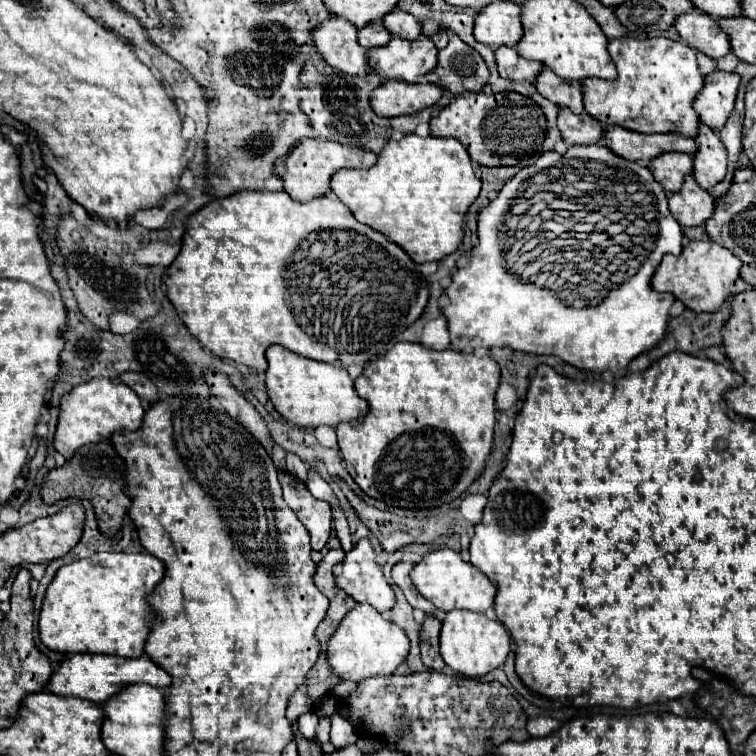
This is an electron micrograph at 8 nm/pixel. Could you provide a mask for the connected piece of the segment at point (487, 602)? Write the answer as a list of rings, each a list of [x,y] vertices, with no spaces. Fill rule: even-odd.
[[[436,549],[432,553],[426,553],[422,561],[410,571],[410,579],[414,587],[418,589],[418,593],[424,599],[432,601],[442,611],[468,609],[476,613],[486,613],[486,609],[492,607],[494,597],[496,597],[494,583],[474,565],[464,563],[462,557],[452,549]]]

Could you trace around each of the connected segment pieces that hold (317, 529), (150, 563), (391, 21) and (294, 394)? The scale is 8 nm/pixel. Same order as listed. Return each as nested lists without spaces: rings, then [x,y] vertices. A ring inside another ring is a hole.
[[[280,471],[280,481],[282,481],[282,493],[284,493],[286,505],[298,515],[298,519],[308,529],[312,549],[320,551],[326,545],[332,531],[330,505],[326,501],[312,497],[306,485],[286,471]]]
[[[96,553],[94,557],[68,563],[58,569],[52,579],[42,611],[40,611],[40,639],[42,643],[60,653],[106,653],[122,657],[142,657],[148,631],[156,619],[154,609],[150,609],[148,595],[154,591],[164,577],[164,563],[150,553]]]
[[[394,9],[390,15],[384,17],[384,27],[392,35],[398,35],[402,39],[418,39],[418,35],[422,35],[420,21],[414,15],[404,13],[400,9]]]
[[[272,345],[266,351],[266,389],[276,411],[298,427],[316,429],[320,425],[336,427],[344,421],[360,421],[368,413],[368,403],[358,397],[354,381],[342,367],[320,363],[314,359],[300,357],[280,345]]]

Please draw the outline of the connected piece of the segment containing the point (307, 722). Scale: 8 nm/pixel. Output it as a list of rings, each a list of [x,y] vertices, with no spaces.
[[[304,713],[300,719],[298,719],[298,731],[308,739],[308,741],[314,741],[316,739],[316,727],[318,727],[318,717],[316,713]]]

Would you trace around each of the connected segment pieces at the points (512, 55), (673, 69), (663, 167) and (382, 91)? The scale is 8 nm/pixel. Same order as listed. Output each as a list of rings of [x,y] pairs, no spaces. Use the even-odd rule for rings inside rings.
[[[498,47],[496,63],[498,63],[500,75],[504,79],[514,79],[514,81],[522,81],[522,79],[534,81],[538,77],[538,73],[544,69],[542,63],[520,57],[514,47]]]
[[[620,37],[608,43],[608,53],[618,69],[618,77],[614,81],[582,81],[584,109],[594,119],[606,127],[620,125],[636,133],[680,131],[682,135],[696,137],[700,119],[692,103],[704,87],[704,75],[698,69],[696,49],[688,47],[684,41],[672,41],[666,37]]]
[[[662,153],[650,161],[650,171],[654,179],[666,191],[678,191],[684,185],[684,177],[694,171],[694,157],[686,153]]]
[[[384,81],[374,95],[370,95],[372,107],[382,117],[412,115],[424,107],[436,105],[442,97],[442,87],[434,83],[404,83],[404,81]]]

